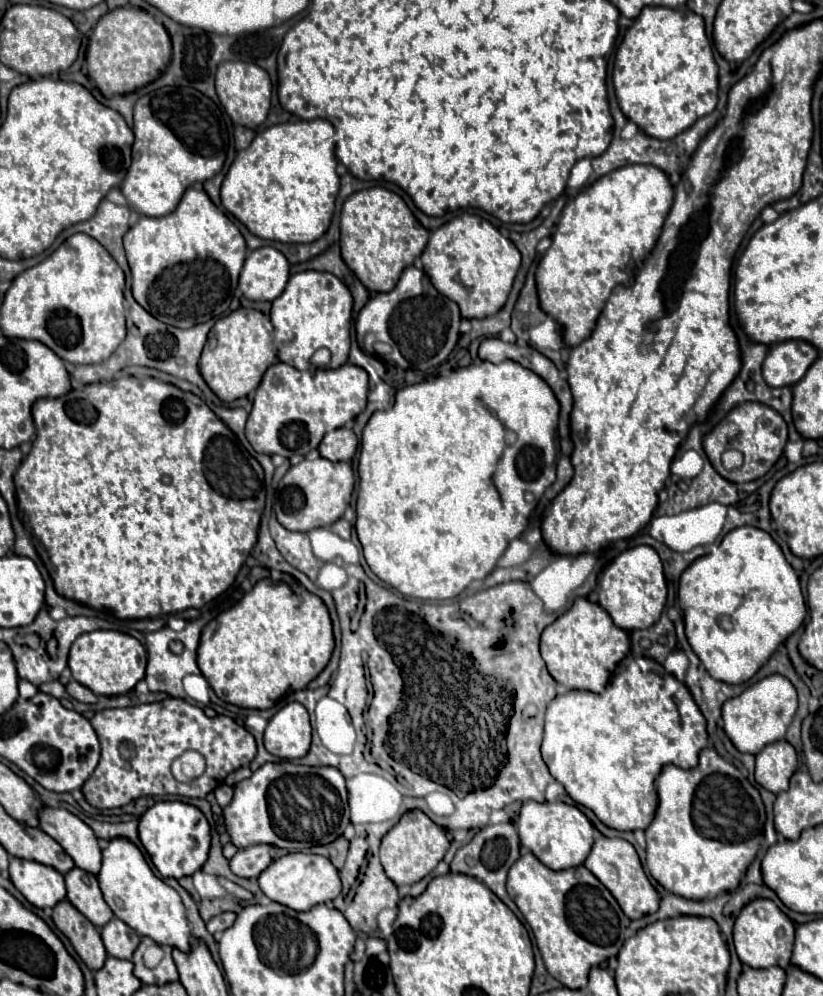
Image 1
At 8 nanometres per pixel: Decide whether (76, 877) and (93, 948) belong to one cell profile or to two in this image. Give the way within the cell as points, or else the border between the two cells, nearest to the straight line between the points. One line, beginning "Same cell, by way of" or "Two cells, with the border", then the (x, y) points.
Two cells, with the border (66, 898), (77, 911), (80, 911), (80, 914), (84, 915), (84, 918), (89, 919), (99, 929)

